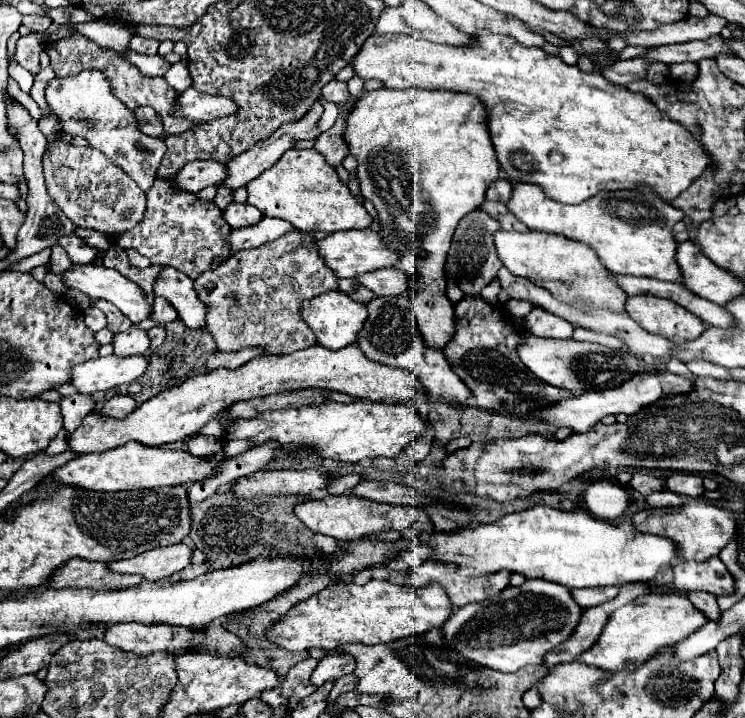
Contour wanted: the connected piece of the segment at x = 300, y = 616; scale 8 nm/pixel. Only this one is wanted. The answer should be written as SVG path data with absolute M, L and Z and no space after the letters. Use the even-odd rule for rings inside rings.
M370 579L364 585L340 581L318 591L310 599L296 603L266 631L266 637L288 651L324 649L330 653L346 643L376 645L414 633L426 633L428 629L442 627L450 613L452 603L440 585L410 589L408 585L392 585L376 579Z

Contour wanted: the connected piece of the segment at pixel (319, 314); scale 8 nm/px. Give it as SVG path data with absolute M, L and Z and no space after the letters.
M332 291L332 293L322 293L322 295L314 297L312 301L304 301L302 317L308 323L308 327L316 333L318 343L326 349L336 351L336 349L356 343L358 333L364 329L364 323L368 319L368 311L366 311L364 303L350 299L346 293Z

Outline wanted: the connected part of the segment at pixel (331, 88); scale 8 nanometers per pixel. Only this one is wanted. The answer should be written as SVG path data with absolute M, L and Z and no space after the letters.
M330 81L324 89L322 89L322 95L328 99L328 101L334 101L336 105L340 105L340 103L344 103L348 97L350 97L350 93L348 93L348 87L346 87L346 83L342 83L342 81Z

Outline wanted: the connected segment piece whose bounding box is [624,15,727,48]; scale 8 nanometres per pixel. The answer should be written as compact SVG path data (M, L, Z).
M708 15L704 19L686 17L684 21L662 25L652 33L624 33L624 37L628 45L651 48L670 43L686 43L694 39L708 39L712 35L720 35L726 25L724 17L718 15Z

